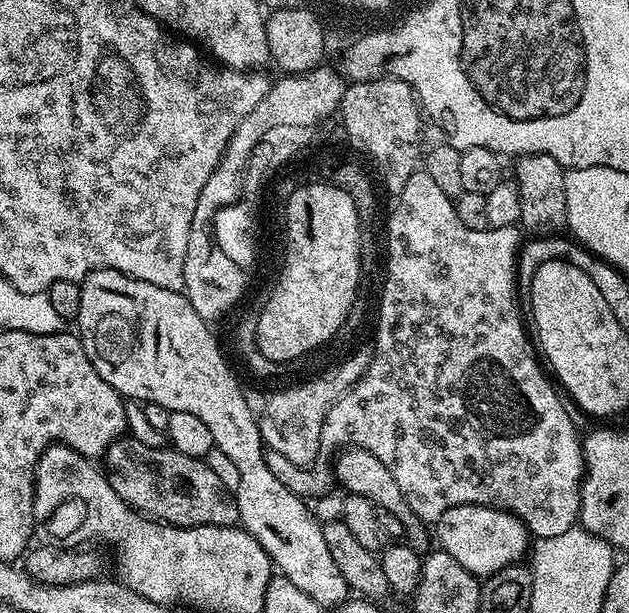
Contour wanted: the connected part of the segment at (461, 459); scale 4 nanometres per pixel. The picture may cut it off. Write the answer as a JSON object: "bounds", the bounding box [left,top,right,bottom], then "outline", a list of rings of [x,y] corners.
{"bounds":[322,170,584,538],"outline":[[[424,170],[414,172],[412,178],[404,182],[395,200],[398,201],[395,202],[394,209],[390,212],[390,221],[386,224],[384,249],[390,262],[390,283],[386,287],[382,324],[379,327],[379,336],[375,340],[375,354],[363,376],[328,410],[322,427],[323,449],[342,450],[347,446],[353,446],[363,448],[376,458],[380,458],[380,462],[384,462],[384,466],[392,470],[392,478],[396,478],[400,485],[404,502],[408,502],[410,509],[423,522],[437,522],[445,512],[452,510],[452,506],[479,504],[489,508],[502,508],[520,517],[531,537],[552,538],[556,534],[564,534],[564,530],[575,527],[580,520],[578,507],[582,497],[584,475],[582,442],[580,432],[574,429],[574,420],[570,417],[569,410],[562,405],[563,397],[559,389],[544,371],[536,355],[535,345],[531,337],[530,340],[526,337],[526,328],[522,325],[524,312],[523,309],[522,312],[518,309],[518,254],[524,243],[523,233],[515,226],[488,226],[484,230],[468,230],[468,226],[464,226],[464,222],[460,222],[456,214],[454,200],[446,196],[444,190],[440,190],[440,186],[436,186],[435,180],[428,178]]]}

